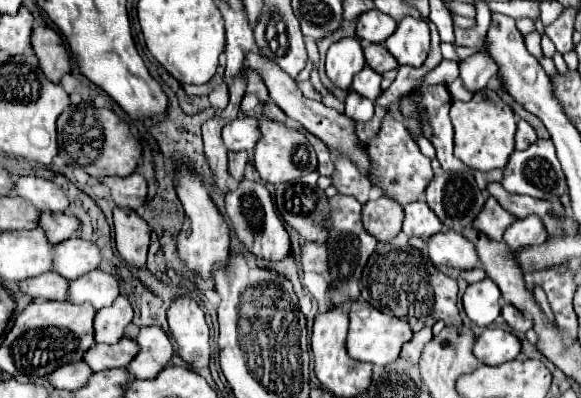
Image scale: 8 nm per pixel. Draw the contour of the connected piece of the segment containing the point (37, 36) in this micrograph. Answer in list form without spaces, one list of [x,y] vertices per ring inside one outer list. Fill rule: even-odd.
[[[35,26],[31,32],[31,46],[39,60],[39,68],[49,82],[59,82],[61,76],[71,70],[69,54],[53,28]]]

